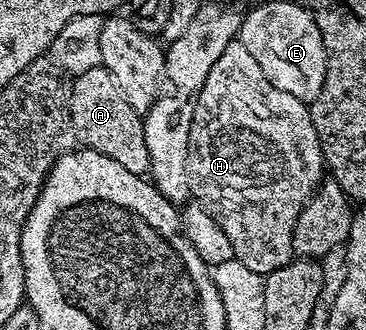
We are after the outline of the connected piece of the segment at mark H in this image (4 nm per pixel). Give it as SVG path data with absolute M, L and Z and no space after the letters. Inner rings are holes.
M232 41L228 44L228 48L224 48L220 60L216 60L216 64L212 64L212 68L208 72L208 80L204 80L204 88L200 88L200 96L196 100L196 108L192 112L192 128L188 136L186 175L188 176L190 198L199 202L208 212L208 216L212 216L212 220L216 220L216 224L220 224L220 228L224 228L224 236L228 236L228 241L232 244L234 257L240 264L244 264L244 268L252 268L252 272L265 276L276 272L276 268L284 268L284 264L288 264L295 257L292 248L292 232L296 228L296 220L302 209L305 208L308 199L318 191L318 187L324 181L322 145L316 136L316 124L312 124L309 105L289 92L276 88L276 84L272 84L268 80L268 76L264 76L260 64L256 64L255 58L240 41Z

